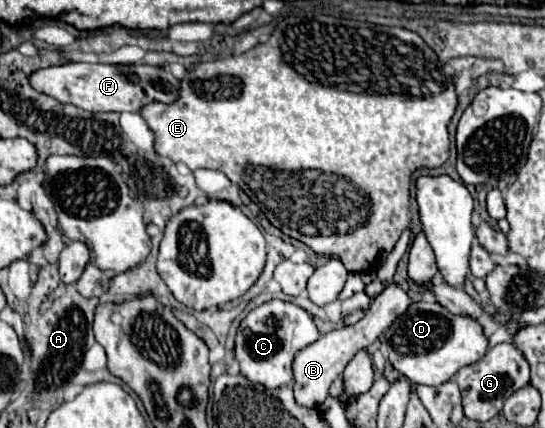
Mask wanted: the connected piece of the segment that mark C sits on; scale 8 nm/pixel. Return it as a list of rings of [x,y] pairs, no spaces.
[[[271,299],[247,313],[241,321],[237,337],[235,337],[235,359],[239,361],[241,375],[253,383],[259,383],[267,389],[283,387],[293,381],[291,363],[297,351],[315,343],[319,339],[319,331],[311,319],[311,315],[295,303],[285,303],[279,299]]]

